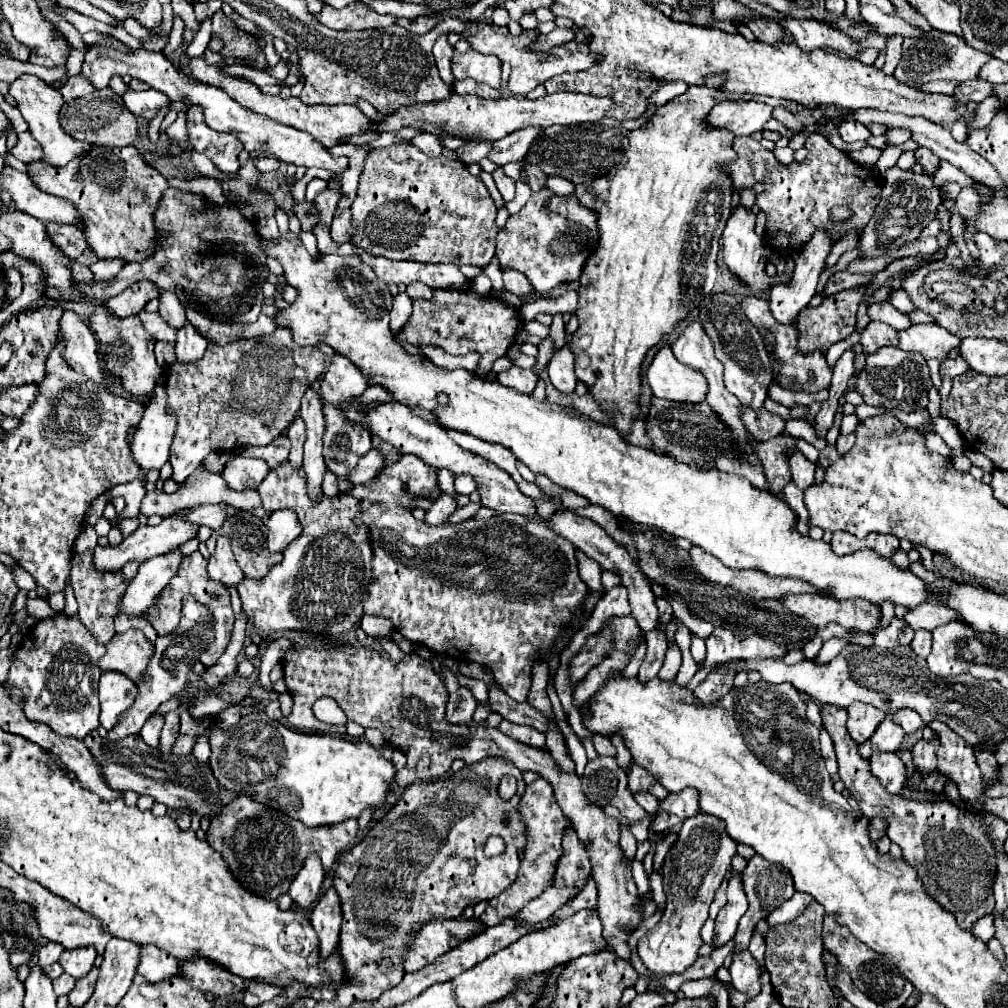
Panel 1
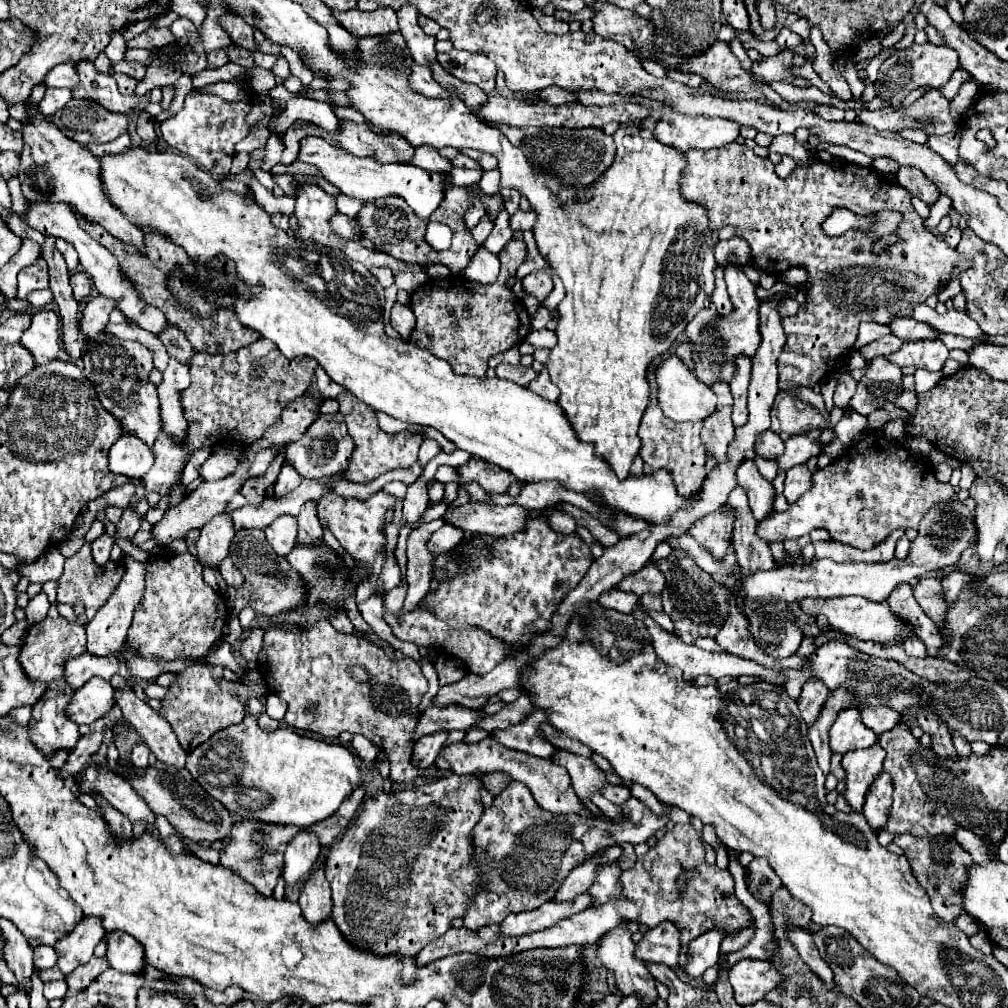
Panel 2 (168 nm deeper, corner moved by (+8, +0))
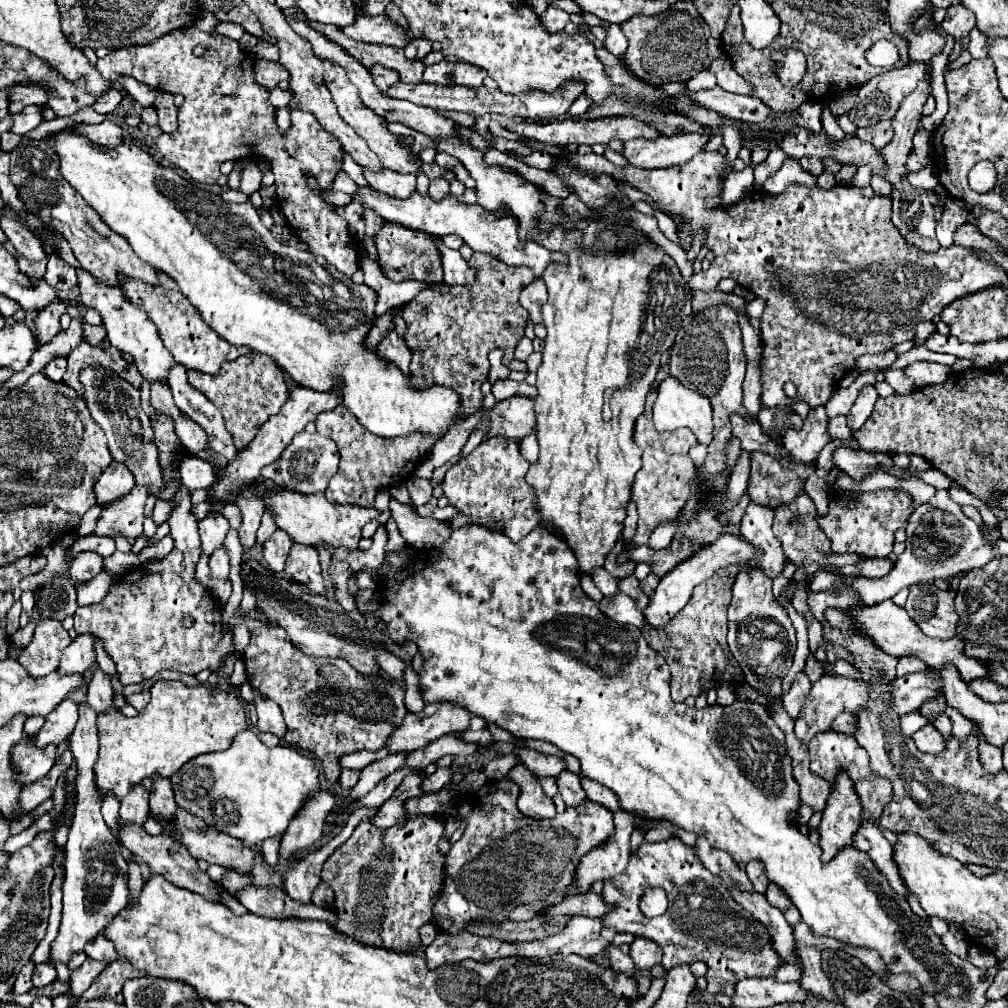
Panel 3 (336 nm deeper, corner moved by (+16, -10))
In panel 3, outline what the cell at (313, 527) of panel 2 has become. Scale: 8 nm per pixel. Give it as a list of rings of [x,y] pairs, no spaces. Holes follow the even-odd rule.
[[[294,542],[290,554],[286,558],[284,572],[296,582],[304,584],[308,590],[316,594],[324,594],[324,580],[320,572],[320,556],[318,550],[306,544]]]

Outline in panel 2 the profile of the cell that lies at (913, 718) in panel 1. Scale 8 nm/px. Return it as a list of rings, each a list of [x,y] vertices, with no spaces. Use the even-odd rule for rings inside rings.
[[[868,706],[868,708],[860,710],[860,716],[862,716],[864,726],[874,730],[876,734],[884,734],[900,722],[900,714],[896,714],[894,710],[886,708],[886,706]]]

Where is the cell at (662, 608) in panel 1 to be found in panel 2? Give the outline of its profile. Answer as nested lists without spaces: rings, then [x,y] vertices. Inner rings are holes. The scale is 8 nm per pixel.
[[[646,592],[640,600],[642,600],[644,608],[648,608],[648,610],[656,610],[656,612],[662,612],[662,600],[660,600],[658,594],[648,594],[648,592]]]

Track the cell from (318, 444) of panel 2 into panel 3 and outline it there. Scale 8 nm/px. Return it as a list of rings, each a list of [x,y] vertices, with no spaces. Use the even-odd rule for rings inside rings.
[[[300,432],[300,436],[296,436],[292,444],[284,450],[284,456],[280,456],[276,464],[268,464],[268,468],[264,468],[262,478],[272,480],[284,488],[304,492],[304,494],[324,492],[328,486],[328,480],[338,472],[338,460],[340,460],[340,454],[332,438],[322,436],[318,432],[314,434]]]

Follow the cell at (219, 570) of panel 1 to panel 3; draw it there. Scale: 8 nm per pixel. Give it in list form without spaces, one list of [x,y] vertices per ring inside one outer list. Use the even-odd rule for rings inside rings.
[[[212,512],[198,522],[198,528],[200,528],[200,540],[202,540],[202,554],[210,556],[216,548],[222,548],[222,542],[230,530],[230,524],[222,514]]]

